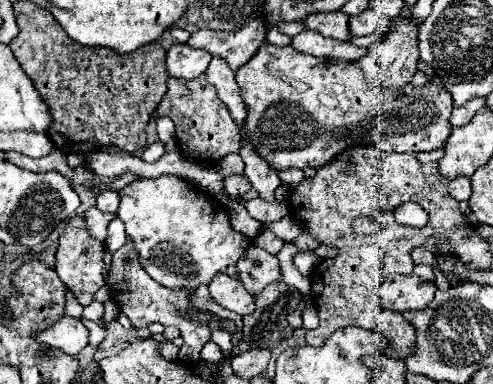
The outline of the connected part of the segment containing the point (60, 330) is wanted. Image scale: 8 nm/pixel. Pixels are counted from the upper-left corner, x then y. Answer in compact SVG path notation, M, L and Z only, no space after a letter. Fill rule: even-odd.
M66 315L58 323L54 323L50 329L46 329L44 333L38 333L36 339L44 341L50 347L64 349L64 353L76 355L88 345L88 335L90 331L80 319Z

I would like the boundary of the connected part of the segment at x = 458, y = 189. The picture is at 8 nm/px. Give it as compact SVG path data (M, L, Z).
M456 177L448 185L448 193L456 201L468 201L470 199L470 177Z

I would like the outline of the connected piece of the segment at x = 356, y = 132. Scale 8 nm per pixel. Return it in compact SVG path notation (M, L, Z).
M266 43L260 51L238 69L236 83L240 97L246 105L244 133L254 151L276 171L308 165L320 167L348 145L376 145L382 151L432 151L444 147L452 133L450 115L454 109L452 95L438 83L426 83L422 87L406 85L400 95L384 97L384 89L368 89L354 61L334 61L326 57L314 57L298 53L294 47L276 47Z

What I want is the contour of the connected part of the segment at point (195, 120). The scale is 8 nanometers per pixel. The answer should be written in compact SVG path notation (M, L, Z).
M202 73L196 79L168 79L168 91L166 97L158 103L154 117L170 117L176 125L176 139L184 153L200 159L202 163L216 163L228 153L240 151L240 127L232 119L228 107L220 101L218 93L212 89L212 85L206 83L206 75Z

